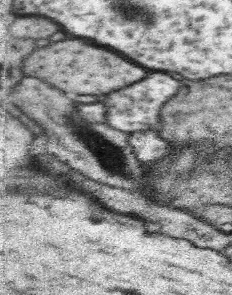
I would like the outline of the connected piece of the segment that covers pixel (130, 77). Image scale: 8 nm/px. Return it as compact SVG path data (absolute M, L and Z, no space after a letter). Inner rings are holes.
M79 38L77 40L55 42L49 48L37 50L33 56L29 57L29 60L26 60L24 72L29 77L49 80L57 88L63 88L65 92L91 94L91 96L117 92L117 90L121 90L125 86L131 86L135 82L141 82L141 80L145 80L149 76L149 70L121 58L115 52L91 46L91 44L87 44L87 42L79 40ZM79 80L81 80L81 88L79 88Z

